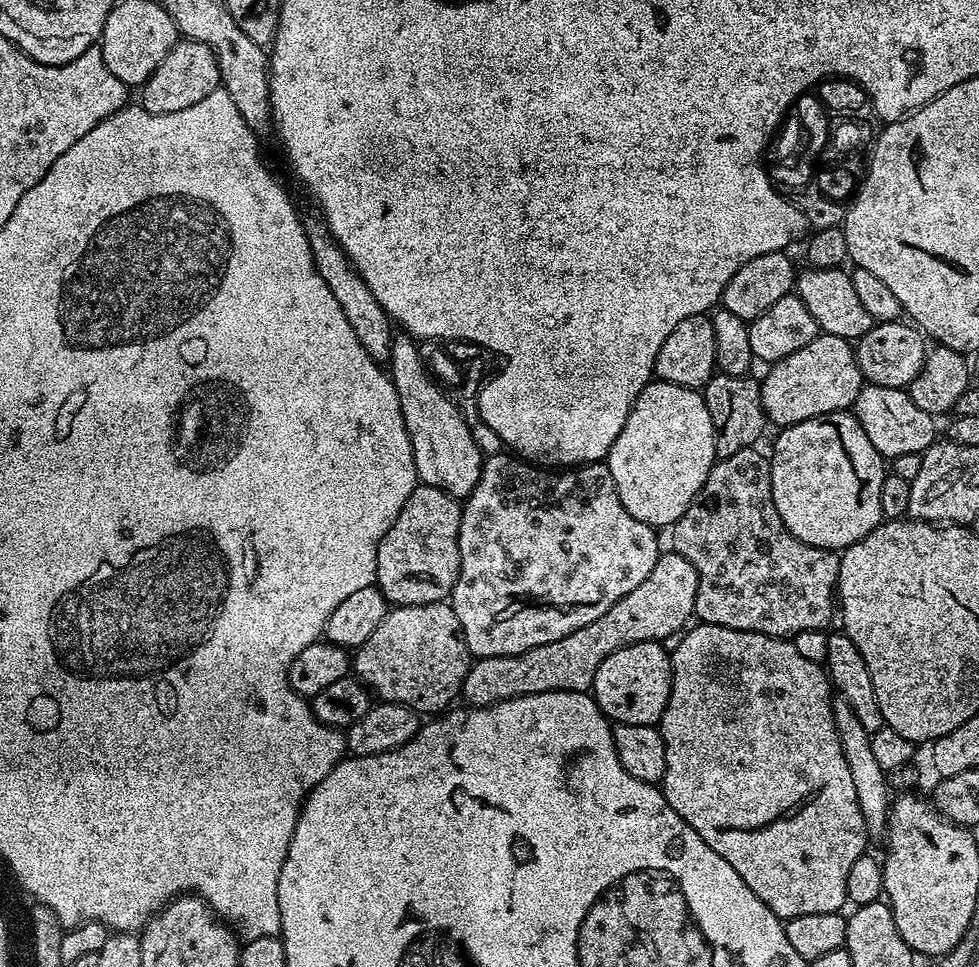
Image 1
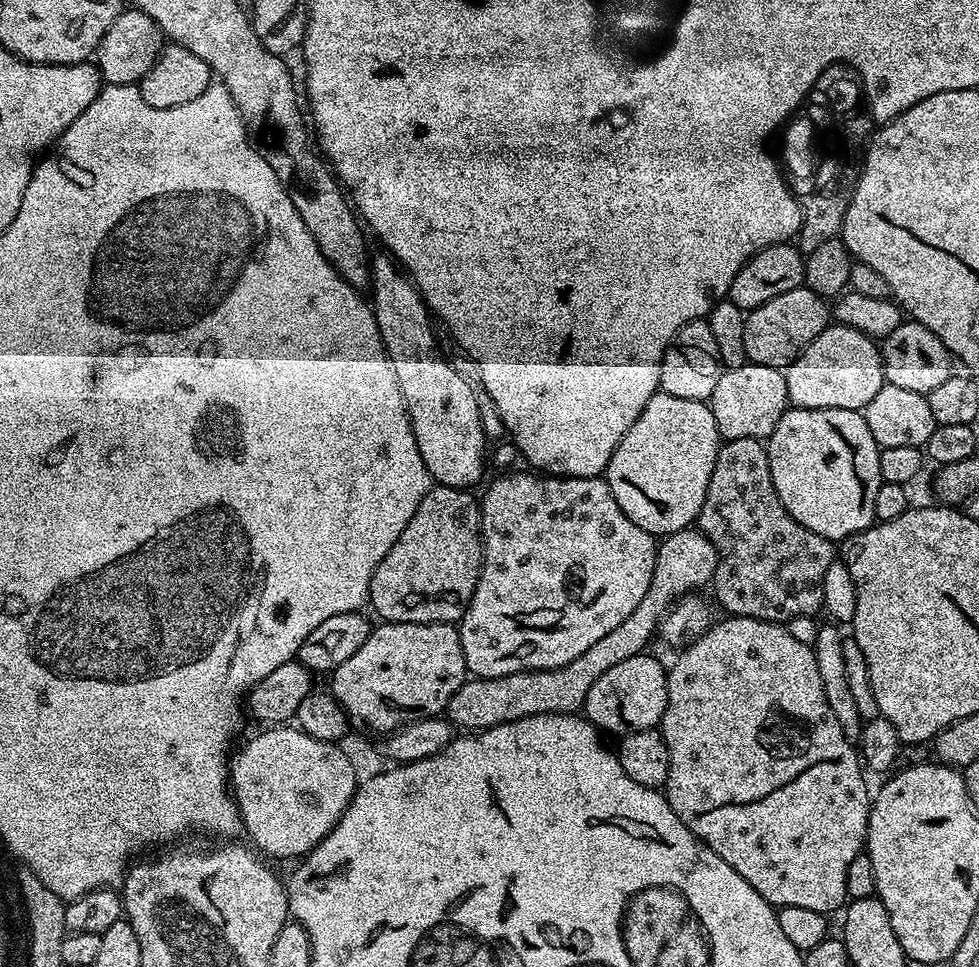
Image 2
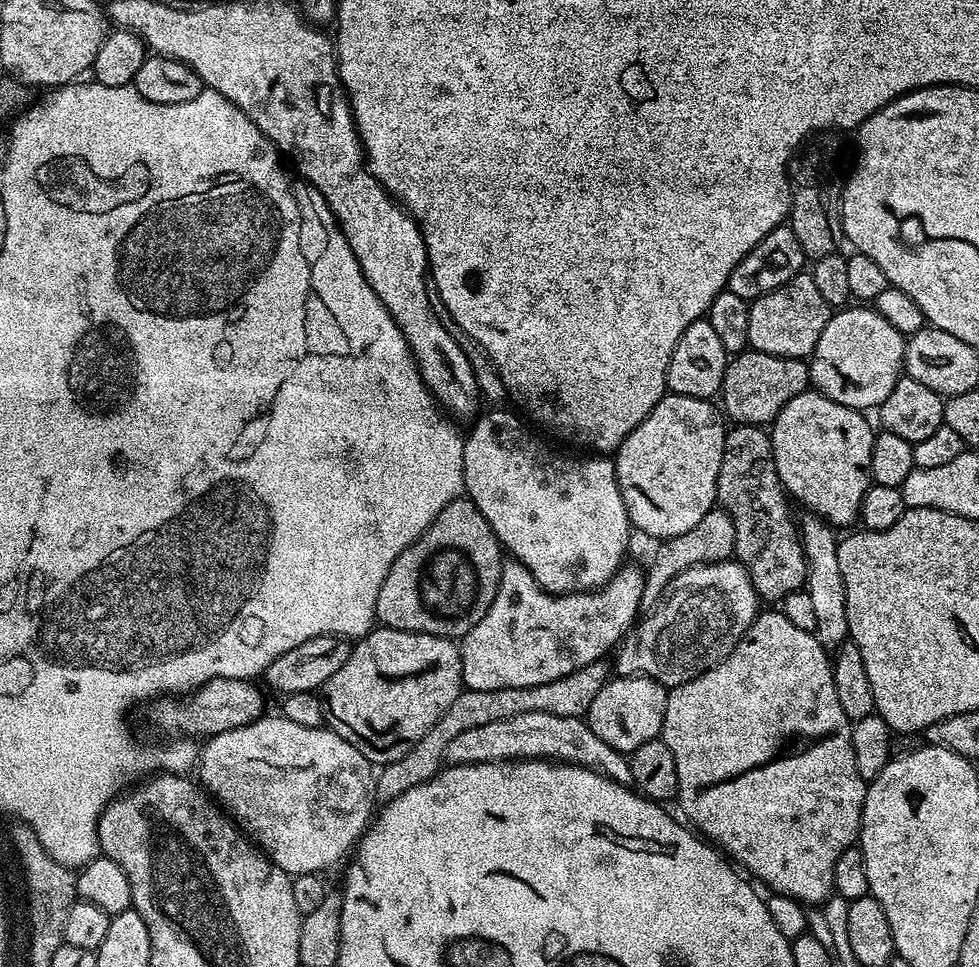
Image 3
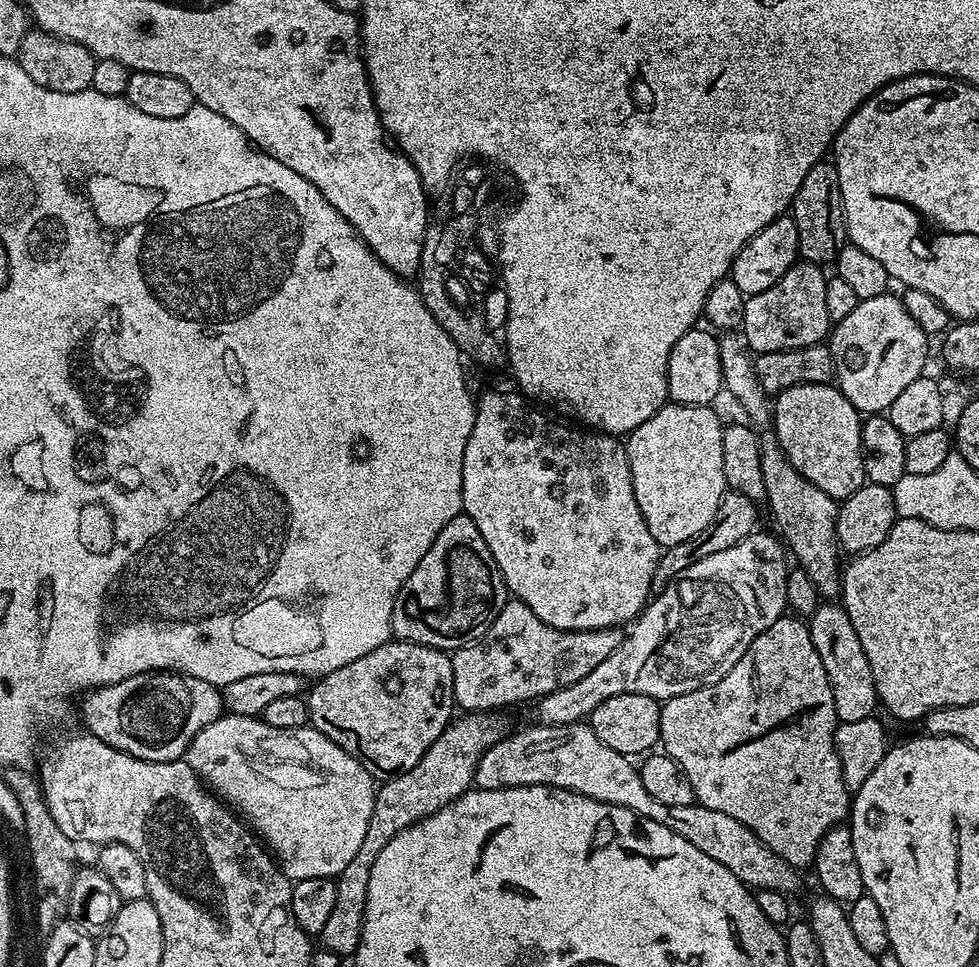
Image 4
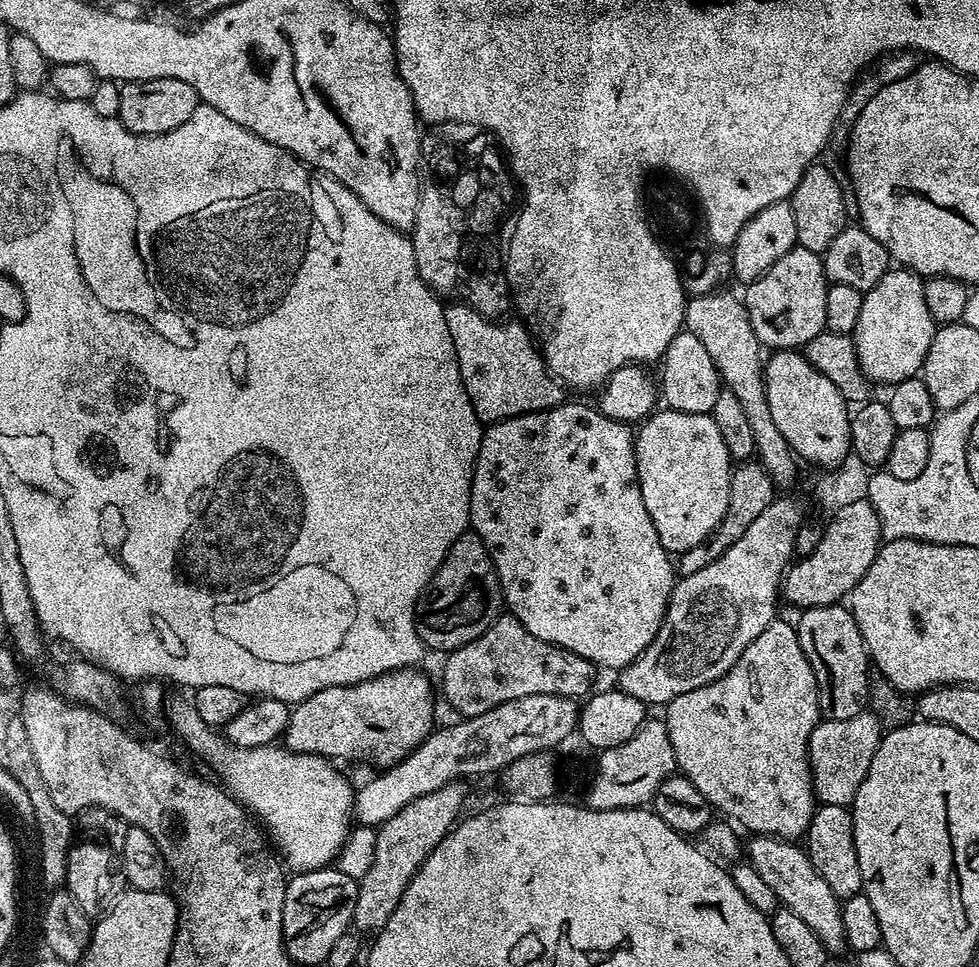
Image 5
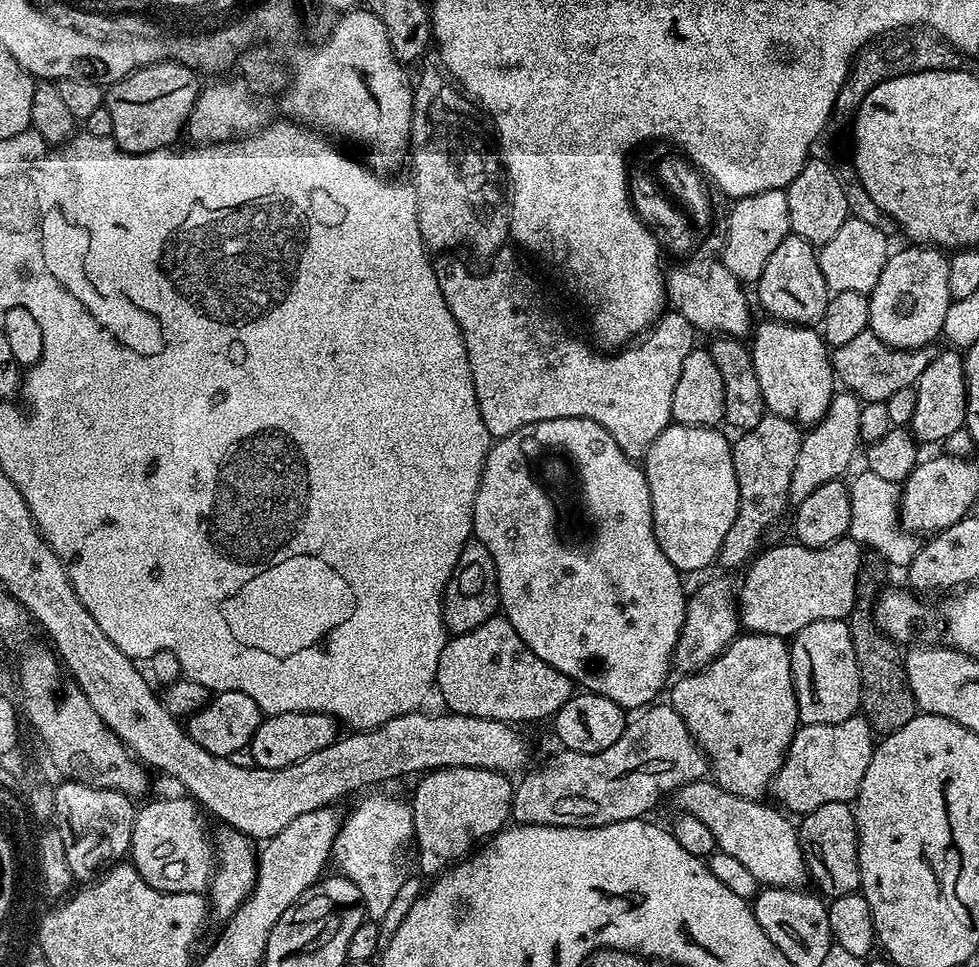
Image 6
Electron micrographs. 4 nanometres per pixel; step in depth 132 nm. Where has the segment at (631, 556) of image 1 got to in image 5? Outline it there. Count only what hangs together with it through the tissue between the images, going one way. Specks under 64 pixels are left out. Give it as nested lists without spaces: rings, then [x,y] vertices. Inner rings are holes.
[[[510,614],[497,616],[485,632],[474,638],[474,642],[451,649],[447,656],[448,661],[444,664],[444,696],[449,706],[460,712],[456,714],[464,718],[486,714],[486,710],[494,710],[494,706],[502,706],[502,702],[514,702],[514,698],[526,698],[530,694],[584,698],[593,691],[592,683],[598,675],[596,665],[586,658],[550,642],[542,642],[542,638],[534,638],[534,634],[530,634],[530,630],[526,630],[526,626],[522,626],[522,622]]]

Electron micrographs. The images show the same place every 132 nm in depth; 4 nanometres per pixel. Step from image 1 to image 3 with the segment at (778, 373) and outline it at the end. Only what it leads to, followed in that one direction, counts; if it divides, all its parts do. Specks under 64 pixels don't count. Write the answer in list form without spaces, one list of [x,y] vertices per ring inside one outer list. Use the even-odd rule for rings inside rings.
[[[848,306],[831,313],[808,360],[811,387],[842,406],[879,409],[904,372],[906,338],[872,306]]]

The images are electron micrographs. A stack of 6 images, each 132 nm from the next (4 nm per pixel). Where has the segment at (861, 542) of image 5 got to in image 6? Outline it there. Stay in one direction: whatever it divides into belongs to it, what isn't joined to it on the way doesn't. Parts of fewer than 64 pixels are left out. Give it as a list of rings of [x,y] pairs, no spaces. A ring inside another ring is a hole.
[[[841,538],[821,548],[807,548],[797,542],[766,548],[747,565],[744,581],[740,584],[740,596],[738,592],[740,623],[749,633],[765,632],[771,636],[791,638],[802,630],[802,626],[810,626],[810,622],[842,620],[851,616],[852,609],[858,604],[861,545],[851,538]]]

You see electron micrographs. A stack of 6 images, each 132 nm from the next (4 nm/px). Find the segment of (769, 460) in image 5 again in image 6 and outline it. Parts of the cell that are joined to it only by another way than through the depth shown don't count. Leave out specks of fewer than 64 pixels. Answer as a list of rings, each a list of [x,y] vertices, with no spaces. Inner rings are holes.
[[[688,258],[677,268],[667,269],[666,279],[664,281],[664,290],[666,300],[669,305],[678,314],[682,314],[682,318],[686,318],[692,323],[692,327],[697,333],[712,332],[716,336],[735,336],[744,338],[753,331],[754,319],[752,320],[752,308],[748,305],[748,296],[745,285],[740,283],[738,278],[734,278],[734,274],[730,274],[730,270],[726,270],[723,259],[716,260],[696,260],[700,258]]]

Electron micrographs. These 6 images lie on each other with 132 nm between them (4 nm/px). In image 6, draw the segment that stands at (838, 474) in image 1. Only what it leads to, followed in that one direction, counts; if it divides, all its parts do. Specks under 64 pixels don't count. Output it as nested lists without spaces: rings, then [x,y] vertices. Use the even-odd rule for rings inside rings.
[[[771,318],[765,319],[765,321],[765,324],[757,323],[750,336],[752,365],[754,366],[754,374],[758,374],[758,386],[762,386],[762,398],[764,399],[765,409],[773,416],[781,416],[801,426],[811,426],[818,423],[826,414],[826,410],[830,406],[830,402],[834,395],[834,387],[832,388],[832,384],[834,385],[834,373],[832,370],[832,357],[828,345],[825,344],[824,339],[820,336],[819,331],[817,331],[815,327],[805,326],[803,324],[786,324],[781,320],[774,320]]]

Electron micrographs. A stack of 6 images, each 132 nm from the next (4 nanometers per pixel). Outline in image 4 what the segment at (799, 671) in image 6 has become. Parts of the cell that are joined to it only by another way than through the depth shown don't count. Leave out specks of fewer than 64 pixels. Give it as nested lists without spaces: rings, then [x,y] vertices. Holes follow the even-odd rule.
[[[821,603],[816,613],[807,617],[806,623],[814,642],[814,650],[818,650],[818,658],[822,658],[826,678],[830,678],[837,721],[842,724],[859,722],[860,719],[873,715],[877,711],[875,708],[878,708],[874,674],[870,670],[869,660],[866,659],[866,650],[862,650],[862,642],[858,642],[858,634],[843,603]]]

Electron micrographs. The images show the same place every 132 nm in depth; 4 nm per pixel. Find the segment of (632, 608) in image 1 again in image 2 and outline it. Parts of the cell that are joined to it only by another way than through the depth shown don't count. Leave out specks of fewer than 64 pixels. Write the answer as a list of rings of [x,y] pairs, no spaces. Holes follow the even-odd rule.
[[[689,526],[663,537],[656,550],[656,569],[654,570],[654,578],[650,582],[650,590],[646,590],[646,598],[642,598],[642,602],[638,602],[634,614],[630,614],[630,618],[626,618],[626,622],[622,622],[622,626],[610,630],[610,634],[606,634],[606,638],[598,638],[598,642],[594,642],[594,646],[590,646],[590,650],[586,650],[584,654],[578,654],[578,658],[574,658],[574,662],[561,668],[544,668],[541,672],[519,672],[489,680],[465,679],[464,685],[456,691],[454,698],[450,698],[446,709],[447,719],[453,725],[459,726],[461,724],[464,727],[461,729],[464,730],[483,730],[492,728],[495,724],[503,724],[505,720],[521,720],[527,716],[550,714],[551,712],[572,714],[583,709],[586,694],[590,694],[590,686],[594,686],[594,682],[598,682],[598,678],[602,678],[602,674],[606,674],[606,670],[610,670],[610,666],[618,666],[618,662],[626,662],[626,658],[641,655],[647,649],[644,647],[651,642],[652,636],[654,640],[657,635],[660,621],[677,600],[700,590],[703,584],[705,586],[711,585],[712,578],[716,574],[716,563],[719,560],[720,555],[716,553],[716,548],[710,542],[710,538],[706,538],[699,527]]]

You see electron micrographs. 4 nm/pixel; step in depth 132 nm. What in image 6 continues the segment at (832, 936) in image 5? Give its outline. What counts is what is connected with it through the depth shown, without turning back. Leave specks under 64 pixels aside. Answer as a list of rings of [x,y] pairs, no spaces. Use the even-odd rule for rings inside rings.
[[[711,778],[695,780],[682,786],[674,793],[674,800],[684,807],[681,809],[687,815],[700,819],[710,829],[710,834],[714,834],[719,851],[731,854],[733,858],[738,858],[738,862],[743,862],[749,868],[750,874],[754,874],[754,878],[760,881],[761,885],[774,888],[795,888],[803,885],[803,880],[806,880],[806,869],[804,855],[800,849],[800,833],[797,825],[791,824],[787,820],[789,817],[779,807],[771,803],[764,804],[765,802],[760,800],[747,800],[738,794],[730,794],[718,787],[716,781]]]

